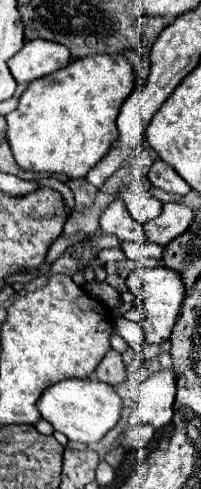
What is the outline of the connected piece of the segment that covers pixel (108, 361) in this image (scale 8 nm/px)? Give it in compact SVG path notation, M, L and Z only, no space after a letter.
M110 348L106 352L106 356L102 358L102 362L98 364L98 368L94 370L94 378L102 380L102 382L108 382L112 386L116 386L122 380L126 380L126 368L124 368L120 352L116 352L116 350Z

